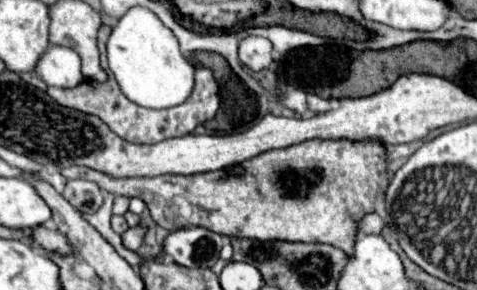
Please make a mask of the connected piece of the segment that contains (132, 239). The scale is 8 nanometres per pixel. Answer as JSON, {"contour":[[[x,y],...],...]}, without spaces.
{"contour":[[[137,225],[137,227],[129,227],[121,237],[123,237],[123,245],[127,247],[127,249],[133,249],[133,251],[137,251],[139,247],[141,247],[141,243],[143,243],[143,239],[145,239],[145,233],[147,233],[147,227],[145,225]]]}

